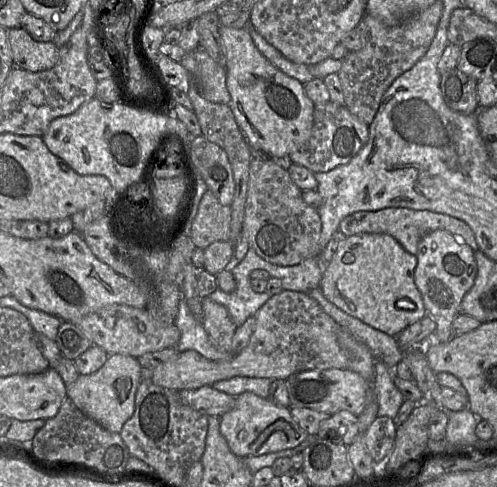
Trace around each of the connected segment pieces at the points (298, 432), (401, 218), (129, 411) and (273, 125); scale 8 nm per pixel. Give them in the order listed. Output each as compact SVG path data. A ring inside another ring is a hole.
M252 392L236 396L234 407L219 417L219 429L232 453L240 458L291 449L309 436L291 416L289 408L278 406Z
M384 208L376 211L359 211L345 217L339 225L339 231L346 237L365 233L388 234L395 238L408 253L415 256L422 238L436 230L446 231L454 235L475 252L479 249L475 235L467 223L449 215L428 210Z
M109 354L105 364L95 373L79 375L78 379L67 386L67 396L88 417L95 420L105 429L120 433L124 424L130 419L135 410L135 396L141 380L143 368L137 358L123 354Z
M219 25L226 59L226 87L231 97L228 106L252 148L262 150L273 159L289 157L312 134L315 104L306 96L303 84L283 73L260 53L248 27L235 29Z

